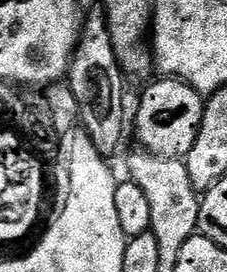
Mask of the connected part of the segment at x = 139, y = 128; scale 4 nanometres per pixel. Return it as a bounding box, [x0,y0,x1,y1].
[132,78,206,158]

